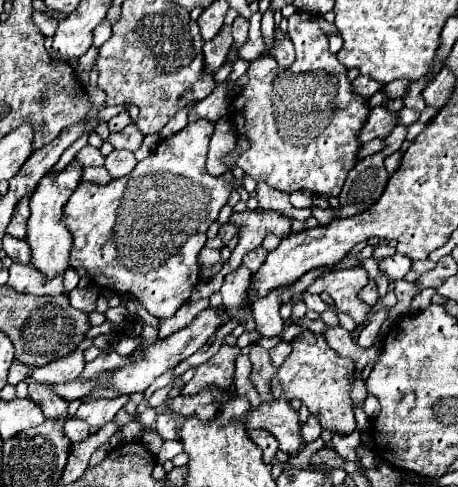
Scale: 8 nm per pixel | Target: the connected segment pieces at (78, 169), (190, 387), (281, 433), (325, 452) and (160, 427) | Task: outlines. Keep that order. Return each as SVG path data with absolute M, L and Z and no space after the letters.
M73 160L65 170L57 172L57 174L45 174L39 180L39 184L31 196L31 216L27 222L27 238L25 240L29 242L29 246L33 250L31 264L39 272L43 272L47 278L55 278L55 276L63 274L69 266L69 252L71 252L73 238L61 220L63 220L63 206L67 204L69 196L79 186L81 176L83 176L83 166L77 160Z
M223 344L221 350L203 362L201 366L195 368L195 376L191 382L183 388L183 396L193 396L197 390L201 390L207 384L217 384L219 388L229 388L233 382L233 370L235 362L241 354L241 349L237 346Z
M273 398L271 402L263 402L257 410L251 408L247 416L243 416L243 424L249 430L263 428L271 432L279 440L279 450L287 454L297 454L303 446L299 438L299 414L285 398Z
M321 448L309 460L309 466L323 466L323 468L343 468L345 460L331 448Z
M167 412L157 418L155 430L157 430L157 434L163 436L165 440L177 440L177 426L175 426L175 422L173 422L173 416L167 414Z

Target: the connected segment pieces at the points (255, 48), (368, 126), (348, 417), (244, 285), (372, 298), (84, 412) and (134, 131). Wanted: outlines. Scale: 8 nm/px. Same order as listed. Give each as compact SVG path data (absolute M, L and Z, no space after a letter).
M255 12L251 16L251 26L249 26L249 40L247 40L247 46L241 48L239 52L239 58L243 60L255 60L257 56L263 54L265 50L265 42L263 42L263 36L261 36L261 12Z
M377 106L371 110L371 114L359 134L359 140L369 142L375 138L387 138L391 134L391 130L397 126L397 122L399 122L397 112L385 110L385 106Z
M301 332L291 342L291 354L279 366L275 376L271 378L273 394L285 394L289 400L299 398L313 416L319 418L321 428L333 430L339 436L347 436L355 430L355 416L349 400L349 388L353 378L353 360L339 356L325 342L325 336L317 336L313 332Z
M239 266L235 272L227 274L219 292L223 296L223 304L227 306L227 314L231 318L243 320L245 330L253 332L255 320L253 320L253 314L251 314L251 306L247 306L249 280L251 280L251 270L247 266Z
M373 280L359 292L359 298L361 298L365 304L369 304L369 306L373 306L373 304L379 300L377 288L375 288L375 282L373 282Z
M117 396L113 400L101 398L93 402L83 402L77 410L77 418L85 420L89 426L105 426L127 402L129 402L129 396Z
M129 124L129 126L127 126L127 128L123 128L121 132L111 134L107 140L109 140L109 142L115 146L115 150L125 148L125 150L135 152L135 150L141 146L143 138L145 138L145 136L139 132L139 128L137 128L135 124Z

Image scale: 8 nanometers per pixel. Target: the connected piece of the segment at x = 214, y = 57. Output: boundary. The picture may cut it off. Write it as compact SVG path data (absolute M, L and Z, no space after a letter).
M229 8L227 16L225 16L225 26L221 28L221 32L219 32L213 40L205 42L203 52L205 52L205 70L207 70L207 72L217 72L217 70L221 68L223 60L227 58L227 52L229 52L229 48L231 48L231 44L233 44L231 24L233 24L233 20L235 20L237 16L239 16L239 12L233 10L233 8Z

